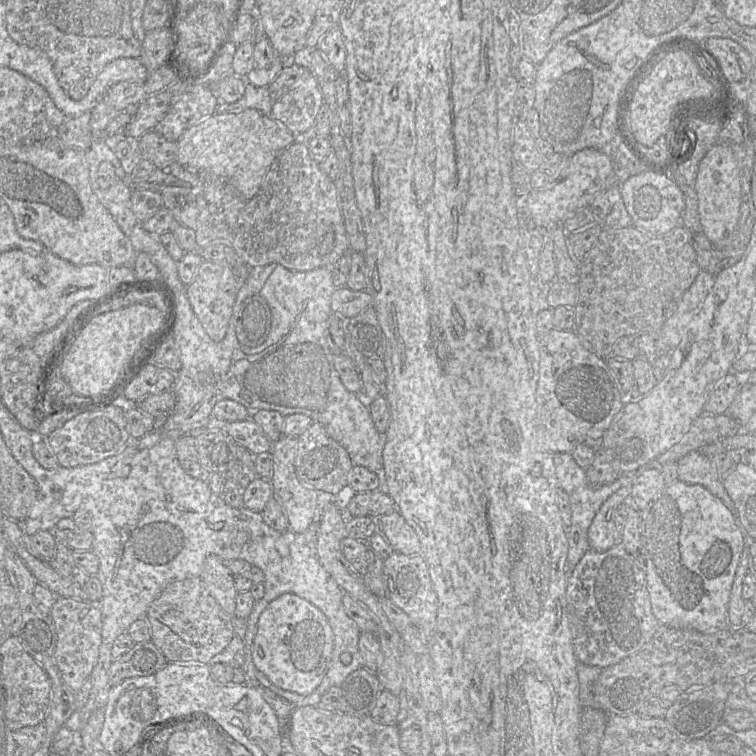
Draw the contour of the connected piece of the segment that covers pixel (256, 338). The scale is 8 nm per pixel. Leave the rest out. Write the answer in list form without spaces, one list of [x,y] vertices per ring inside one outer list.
[[[248,295],[236,299],[229,328],[235,332],[240,346],[260,347],[271,331],[272,311],[267,301],[260,295]]]

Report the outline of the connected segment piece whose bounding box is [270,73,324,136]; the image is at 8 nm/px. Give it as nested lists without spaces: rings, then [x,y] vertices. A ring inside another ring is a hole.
[[[310,73],[303,83],[296,83],[279,100],[272,102],[270,115],[298,136],[313,127],[323,104],[317,78]]]

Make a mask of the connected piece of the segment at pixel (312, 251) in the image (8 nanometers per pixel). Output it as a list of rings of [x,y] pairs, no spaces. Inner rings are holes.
[[[154,129],[137,140],[143,159],[152,162],[157,170],[145,179],[132,179],[126,175],[124,182],[131,189],[159,192],[163,199],[163,208],[170,211],[179,224],[195,231],[199,249],[224,244],[233,248],[250,268],[279,264],[296,271],[332,266],[339,257],[350,252],[336,186],[312,159],[306,144],[294,142],[280,151],[265,174],[258,193],[246,200],[226,180],[208,173],[191,171],[178,164],[176,142],[166,139]]]

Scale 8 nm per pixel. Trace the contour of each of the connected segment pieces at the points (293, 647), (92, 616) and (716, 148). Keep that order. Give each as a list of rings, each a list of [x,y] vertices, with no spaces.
[[[285,593],[260,614],[251,646],[256,669],[273,685],[297,694],[311,693],[330,666],[334,636],[325,615],[307,600]]]
[[[57,598],[49,614],[55,624],[58,640],[55,661],[63,681],[78,692],[90,678],[99,658],[103,616],[98,603],[71,598]]]
[[[716,144],[706,152],[698,166],[695,190],[703,231],[713,243],[718,243],[736,229],[742,203],[740,172],[734,153],[729,147]]]

